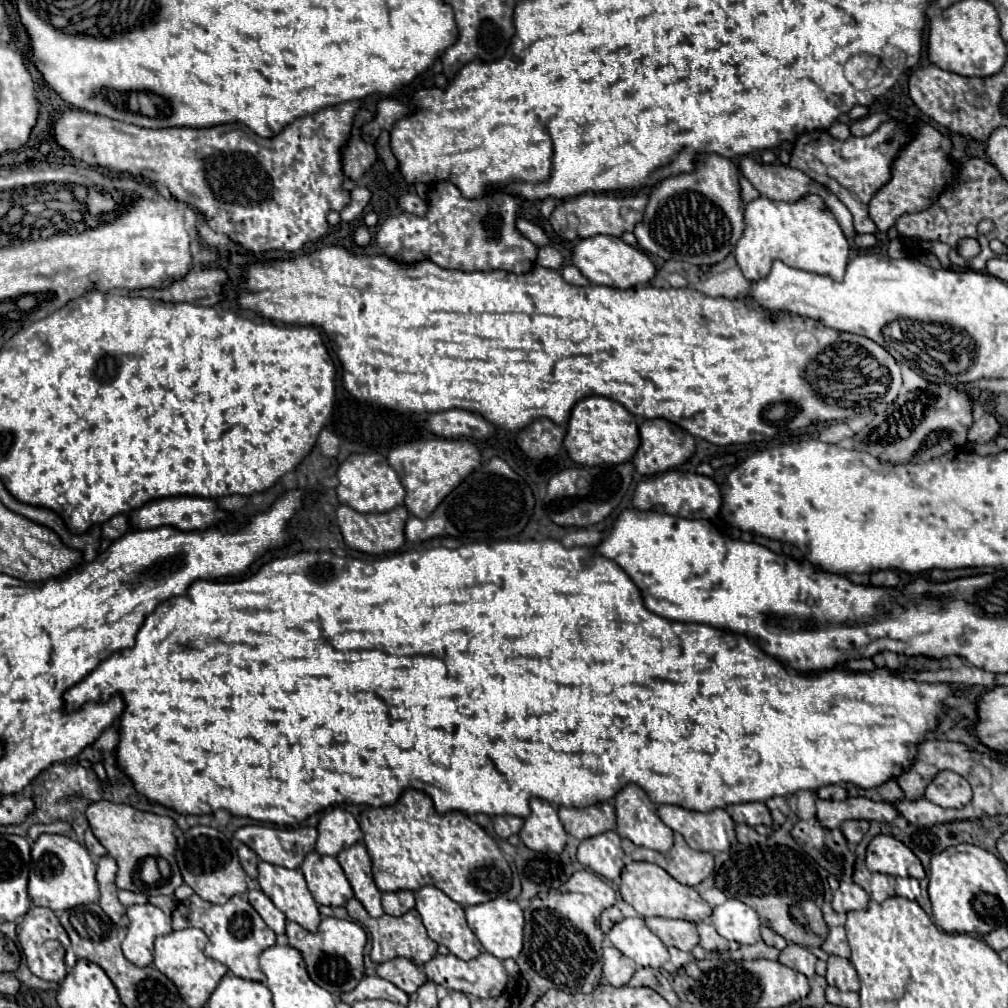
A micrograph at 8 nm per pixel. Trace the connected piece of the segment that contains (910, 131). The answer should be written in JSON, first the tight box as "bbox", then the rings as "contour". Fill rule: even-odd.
{"bbox":[791,118,915,234],"contour":[[[889,118],[887,122],[883,122],[873,134],[857,138],[857,136],[849,136],[847,140],[835,140],[829,132],[825,130],[815,130],[815,132],[805,132],[797,138],[795,148],[791,152],[791,168],[797,168],[805,174],[809,174],[813,180],[817,180],[819,184],[823,184],[825,188],[829,188],[851,212],[853,216],[853,224],[855,230],[859,234],[865,232],[875,232],[875,224],[869,218],[869,202],[875,196],[875,192],[887,184],[887,180],[891,178],[891,164],[895,162],[897,154],[901,152],[901,148],[905,148],[915,134],[915,126]],[[815,160],[819,162],[819,168],[813,166]]]}

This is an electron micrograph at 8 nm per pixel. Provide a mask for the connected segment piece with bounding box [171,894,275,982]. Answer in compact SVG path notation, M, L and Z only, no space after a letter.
M193 894L191 898L177 904L171 918L173 918L173 930L195 926L207 934L207 938L209 938L209 942L205 946L207 958L213 958L213 960L225 964L239 978L265 982L265 976L259 968L259 956L265 948L275 946L275 932L271 928L267 928L267 924L261 920L261 916L255 912L255 908L243 896L233 896L227 904L217 906L217 904L201 900L197 894Z

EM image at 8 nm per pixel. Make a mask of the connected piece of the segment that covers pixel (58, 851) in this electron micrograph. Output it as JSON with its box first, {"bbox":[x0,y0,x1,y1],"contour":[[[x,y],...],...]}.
{"bbox":[29,834,99,912],"contour":[[[41,834],[31,848],[31,870],[29,870],[29,896],[37,906],[63,912],[79,904],[91,904],[99,900],[99,884],[95,880],[95,862],[89,852],[61,834]]]}

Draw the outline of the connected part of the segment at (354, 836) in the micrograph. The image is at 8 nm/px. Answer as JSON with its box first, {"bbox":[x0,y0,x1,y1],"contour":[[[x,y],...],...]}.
{"bbox":[315,808,363,856],"contour":[[[331,808],[317,826],[319,838],[315,850],[319,854],[337,856],[341,850],[363,842],[363,832],[355,816],[343,808]]]}

